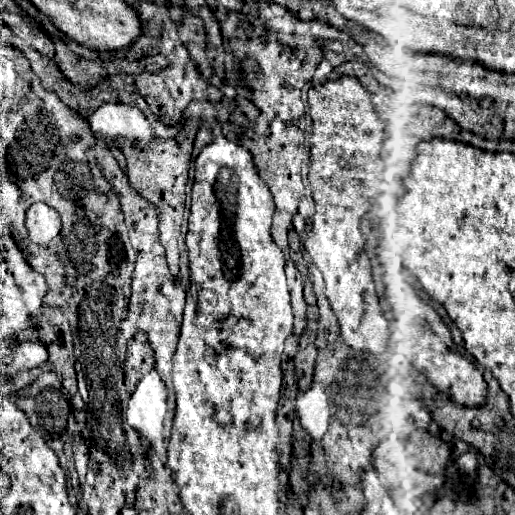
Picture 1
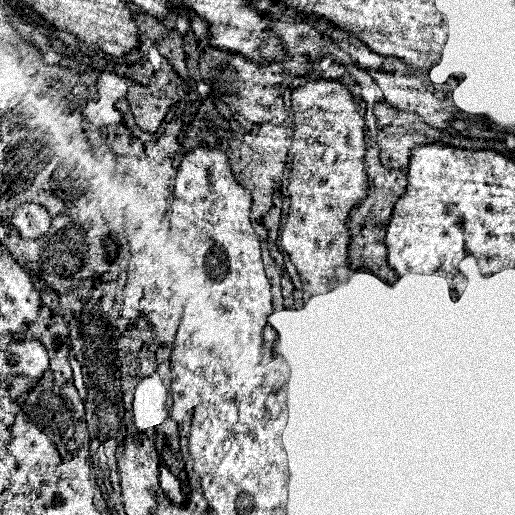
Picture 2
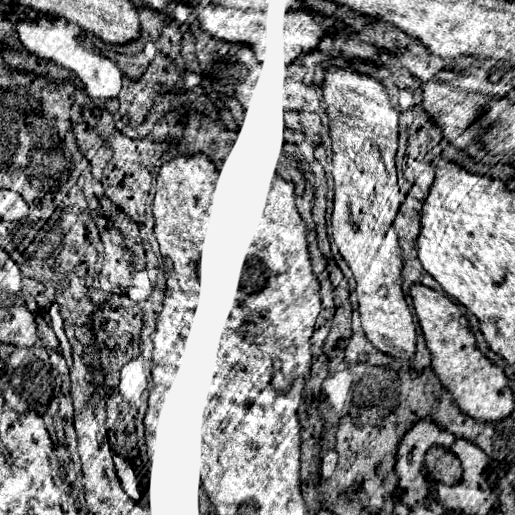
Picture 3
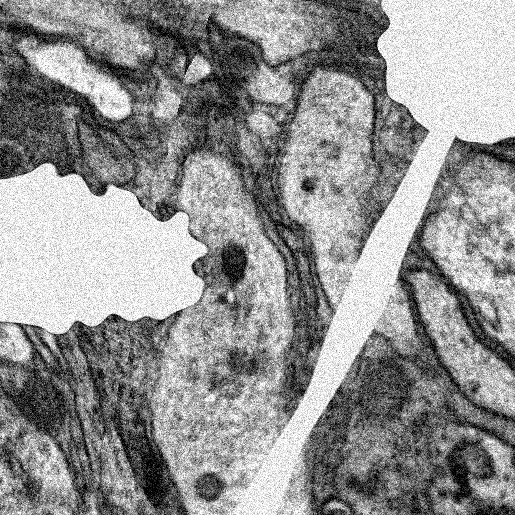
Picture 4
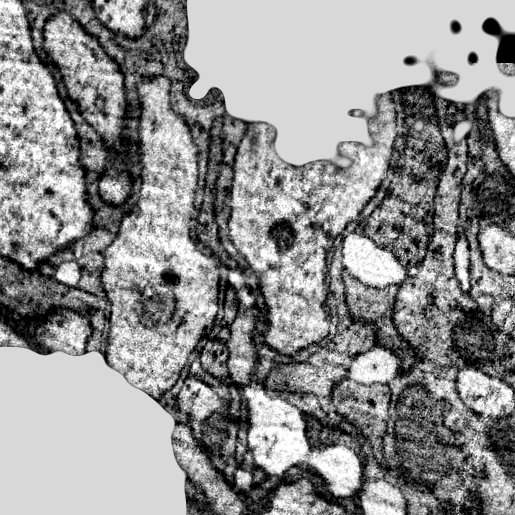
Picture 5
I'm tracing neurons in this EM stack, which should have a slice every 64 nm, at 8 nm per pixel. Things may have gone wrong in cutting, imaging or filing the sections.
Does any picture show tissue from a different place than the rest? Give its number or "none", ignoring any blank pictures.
none

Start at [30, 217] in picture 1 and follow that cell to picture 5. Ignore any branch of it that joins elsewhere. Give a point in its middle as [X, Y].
[489, 396]

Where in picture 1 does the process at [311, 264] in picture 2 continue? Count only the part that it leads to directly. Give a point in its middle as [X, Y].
[346, 130]

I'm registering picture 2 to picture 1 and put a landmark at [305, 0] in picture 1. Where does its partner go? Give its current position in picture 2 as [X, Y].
[290, 0]

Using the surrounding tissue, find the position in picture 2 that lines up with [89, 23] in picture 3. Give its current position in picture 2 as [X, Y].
[102, 38]

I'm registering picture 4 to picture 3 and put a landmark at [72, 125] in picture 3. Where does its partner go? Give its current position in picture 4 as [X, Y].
[82, 143]

